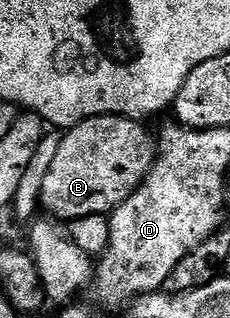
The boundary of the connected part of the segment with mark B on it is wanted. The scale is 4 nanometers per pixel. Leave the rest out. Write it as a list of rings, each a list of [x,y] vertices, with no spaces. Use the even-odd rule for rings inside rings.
[[[92,116],[89,120],[80,120],[76,122],[76,125],[74,125],[68,133],[63,133],[62,150],[54,158],[53,164],[50,165],[50,174],[46,174],[46,182],[42,182],[40,204],[43,205],[43,207],[48,207],[58,219],[65,220],[65,222],[81,220],[83,216],[103,216],[105,214],[111,214],[118,205],[122,202],[126,202],[126,198],[130,198],[140,189],[140,184],[150,174],[150,170],[154,165],[156,165],[158,140],[153,133],[151,136],[151,134],[143,128],[144,126],[145,125],[141,123],[141,121],[131,120],[128,116]]]

